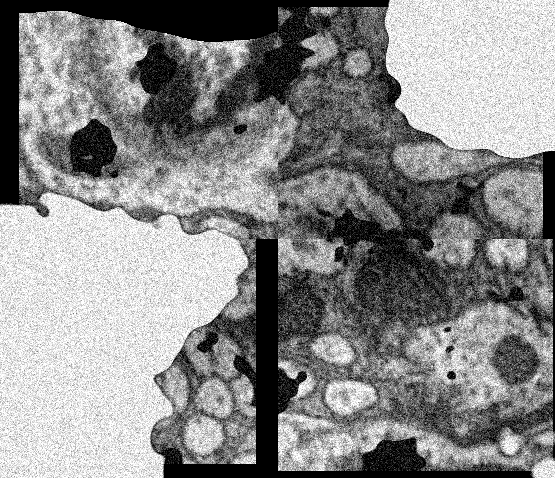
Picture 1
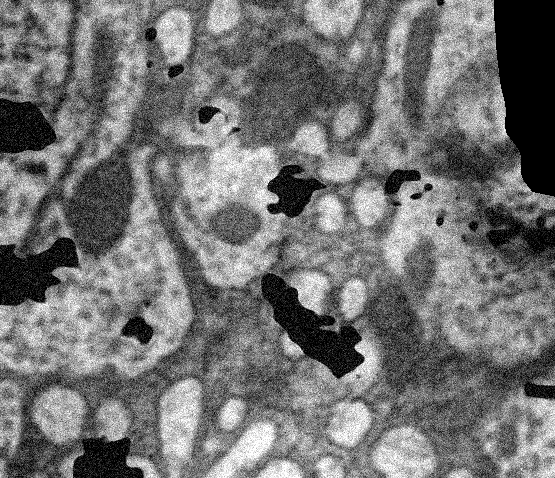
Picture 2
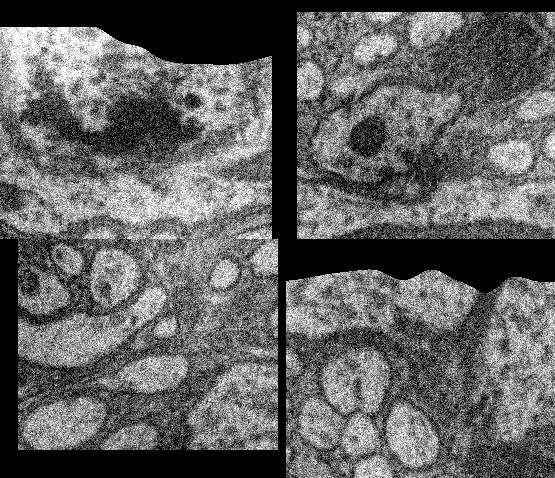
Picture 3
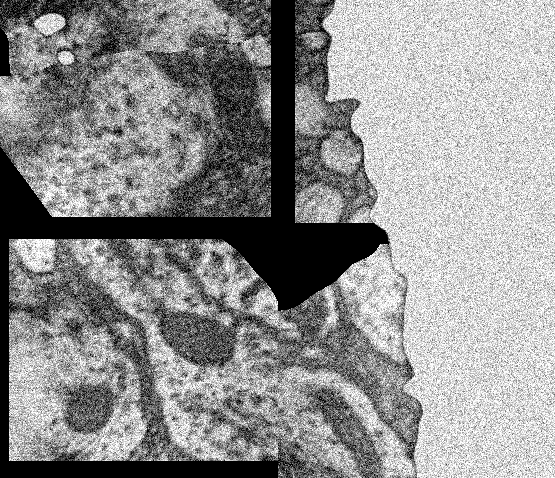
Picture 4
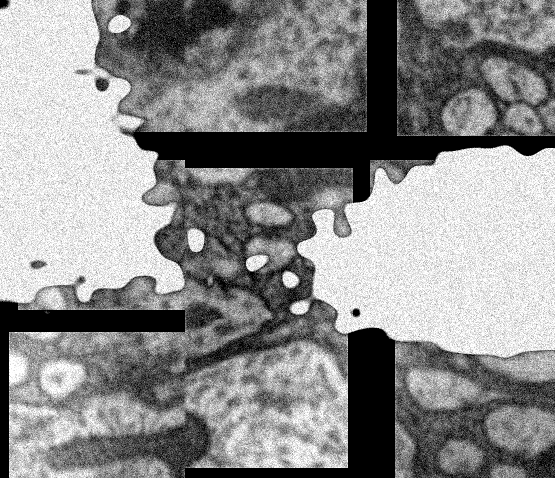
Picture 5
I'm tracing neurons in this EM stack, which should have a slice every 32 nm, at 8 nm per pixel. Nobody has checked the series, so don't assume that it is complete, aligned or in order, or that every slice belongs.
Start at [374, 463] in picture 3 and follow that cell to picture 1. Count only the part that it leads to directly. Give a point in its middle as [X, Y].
[202, 435]

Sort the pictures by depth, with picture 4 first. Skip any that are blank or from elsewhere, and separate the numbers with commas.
4, 2, 1, 5, 3

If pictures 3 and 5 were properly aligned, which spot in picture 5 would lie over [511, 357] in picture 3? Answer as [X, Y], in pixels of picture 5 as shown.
[348, 25]

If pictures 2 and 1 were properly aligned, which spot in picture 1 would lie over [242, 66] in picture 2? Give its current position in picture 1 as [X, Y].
[379, 332]

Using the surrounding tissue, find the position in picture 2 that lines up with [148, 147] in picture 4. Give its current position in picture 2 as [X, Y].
[485, 300]

